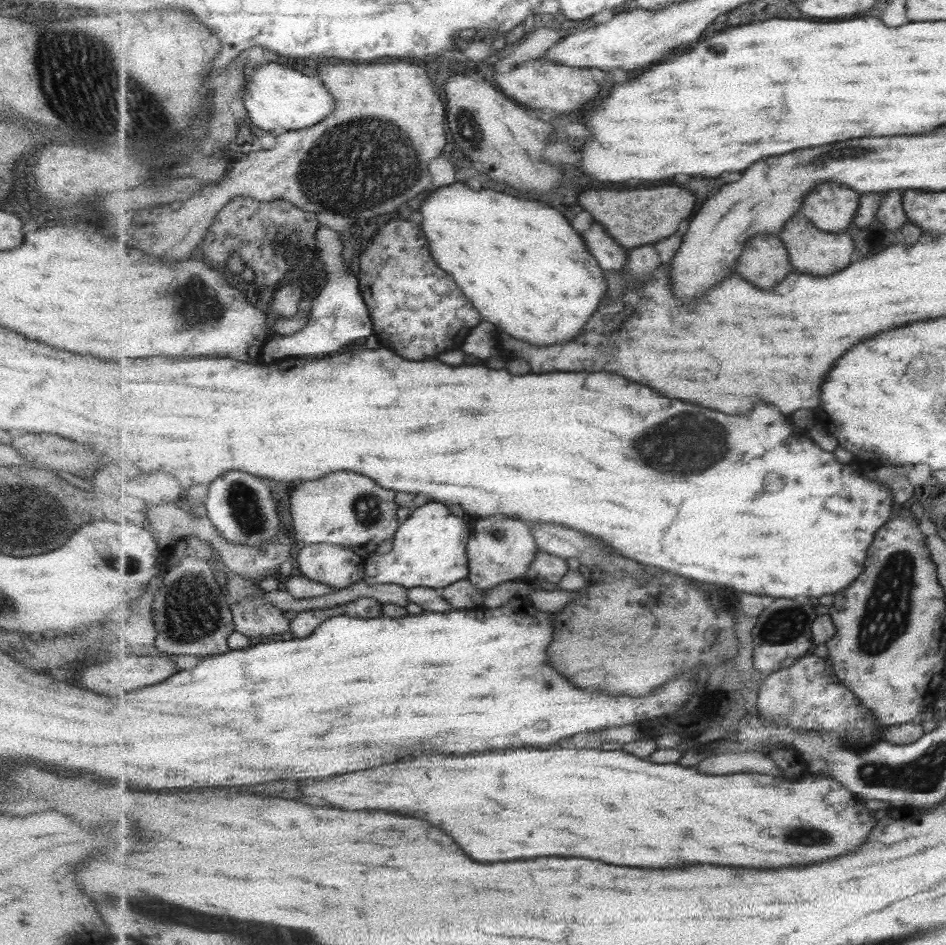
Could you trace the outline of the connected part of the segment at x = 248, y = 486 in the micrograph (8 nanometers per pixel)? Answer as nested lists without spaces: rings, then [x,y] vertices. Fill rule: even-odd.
[[[229,472],[212,482],[209,486],[206,512],[219,534],[233,544],[245,546],[261,546],[273,541],[281,528],[281,516],[277,511],[277,502],[273,500],[271,488],[263,484],[257,476],[247,472]]]

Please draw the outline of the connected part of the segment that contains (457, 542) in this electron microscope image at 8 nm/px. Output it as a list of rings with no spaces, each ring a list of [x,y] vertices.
[[[439,502],[425,503],[410,513],[400,528],[391,551],[383,555],[371,552],[366,557],[364,581],[367,584],[400,584],[408,589],[425,587],[442,590],[468,578],[471,530],[462,517],[452,513],[449,506]]]

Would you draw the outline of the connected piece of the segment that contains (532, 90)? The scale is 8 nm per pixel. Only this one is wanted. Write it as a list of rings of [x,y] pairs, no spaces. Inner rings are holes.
[[[547,58],[524,61],[520,66],[510,66],[507,74],[495,71],[497,82],[507,96],[513,96],[518,103],[527,104],[529,108],[551,108],[559,114],[573,114],[583,110],[587,104],[595,102],[601,94],[601,86],[595,82],[591,70],[577,70],[571,66],[552,62]],[[529,60],[529,62],[527,62]]]

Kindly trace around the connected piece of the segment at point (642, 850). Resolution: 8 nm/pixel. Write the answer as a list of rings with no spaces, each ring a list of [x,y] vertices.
[[[571,748],[571,750],[507,750],[507,752],[489,752],[487,756],[477,756],[477,754],[471,754],[471,756],[443,756],[443,754],[421,754],[421,756],[413,756],[413,758],[407,758],[403,762],[397,762],[397,764],[389,764],[389,766],[381,766],[381,768],[375,768],[375,770],[369,770],[369,774],[365,776],[365,772],[357,772],[357,774],[343,774],[343,776],[337,776],[333,780],[319,780],[315,784],[305,784],[303,786],[303,792],[307,796],[321,796],[325,800],[329,800],[333,806],[337,808],[347,808],[347,810],[387,810],[387,812],[397,812],[397,814],[405,814],[405,816],[417,816],[417,818],[425,818],[429,816],[429,822],[433,822],[435,826],[445,826],[445,832],[449,832],[453,838],[457,838],[457,844],[471,856],[471,858],[477,858],[477,862],[507,862],[507,860],[533,860],[533,858],[541,858],[541,856],[565,856],[565,858],[593,858],[593,860],[603,860],[603,862],[613,862],[615,866],[641,866],[641,868],[677,868],[677,866],[691,866],[691,864],[715,864],[715,866],[753,866],[753,868],[789,868],[789,866],[809,866],[811,862],[825,862],[829,858],[837,858],[837,856],[843,856],[843,854],[851,854],[853,850],[857,850],[859,846],[863,846],[867,840],[869,840],[869,834],[873,832],[873,828],[877,826],[877,818],[871,814],[871,810],[867,808],[863,798],[853,794],[852,791],[848,789],[841,782],[831,778],[823,773],[811,773],[806,772],[799,779],[793,780],[783,780],[783,777],[777,778],[770,774],[755,774],[755,773],[739,773],[733,774],[733,776],[707,776],[707,774],[701,774],[697,772],[695,767],[693,768],[683,768],[678,762],[671,764],[651,764],[650,760],[641,759],[633,754],[628,754],[624,750],[611,750],[611,752],[601,752],[601,750],[577,750],[577,748]]]

